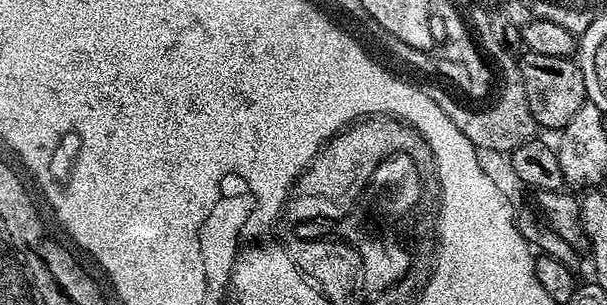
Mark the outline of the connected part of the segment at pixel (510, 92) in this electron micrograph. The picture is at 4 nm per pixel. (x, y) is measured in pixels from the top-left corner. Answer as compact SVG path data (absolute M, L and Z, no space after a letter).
M503 53L501 57L503 64L506 65L506 87L503 88L502 95L483 110L473 110L472 107L457 102L440 86L425 85L423 90L426 95L436 101L436 104L440 105L444 116L448 116L448 120L452 120L452 124L456 124L456 128L460 128L460 132L464 132L464 136L468 136L468 140L472 140L472 144L477 146L479 151L495 150L498 154L509 155L516 147L531 141L537 135L534 133L539 133L540 127L529 108L524 77L521 76L521 70L518 67L519 59L507 53Z

